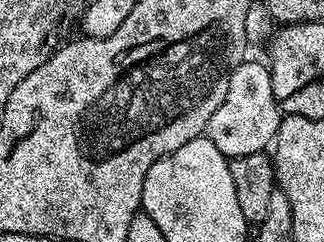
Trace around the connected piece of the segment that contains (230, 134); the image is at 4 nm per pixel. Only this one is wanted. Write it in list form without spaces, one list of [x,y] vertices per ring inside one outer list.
[[[245,60],[240,63],[238,68],[234,68],[234,72],[230,76],[228,91],[222,100],[222,104],[218,104],[214,116],[206,119],[206,136],[214,144],[214,148],[218,148],[218,152],[222,152],[224,157],[229,160],[238,156],[263,154],[275,143],[281,117],[282,111],[280,105],[274,100],[274,92],[270,84],[270,72],[267,65],[263,61],[251,62],[251,60]]]

